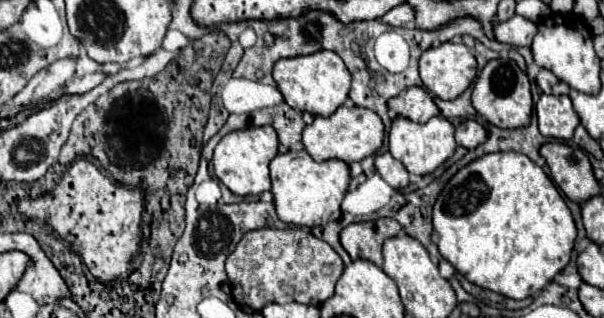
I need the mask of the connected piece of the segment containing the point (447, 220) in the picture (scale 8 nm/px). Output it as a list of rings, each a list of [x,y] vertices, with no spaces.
[[[494,152],[494,154],[486,154],[474,162],[470,162],[468,166],[464,166],[456,176],[452,176],[452,180],[444,186],[442,194],[438,196],[436,204],[434,204],[434,232],[438,234],[438,248],[440,248],[440,254],[462,274],[466,276],[472,284],[480,286],[480,288],[486,288],[486,290],[492,290],[492,292],[498,292],[502,296],[508,296],[508,298],[514,298],[514,300],[522,300],[522,298],[528,298],[528,296],[534,296],[536,292],[540,292],[546,284],[550,284],[554,280],[554,276],[558,272],[562,272],[562,268],[570,262],[570,254],[572,254],[572,248],[574,248],[574,240],[576,240],[576,226],[574,226],[574,220],[572,220],[572,214],[564,202],[564,198],[560,196],[560,192],[556,190],[554,182],[546,176],[546,172],[536,166],[528,156],[520,154],[520,152]]]

